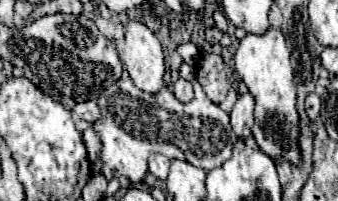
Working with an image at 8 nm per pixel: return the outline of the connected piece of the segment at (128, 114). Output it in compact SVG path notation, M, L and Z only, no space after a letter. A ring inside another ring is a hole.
M129 76L119 78L115 84L111 84L99 94L97 104L101 110L101 118L93 124L93 128L99 132L103 142L101 160L103 160L103 174L107 180L127 178L133 184L143 182L143 178L149 172L147 158L155 152L167 154L165 148L167 144L175 144L177 148L181 148L185 160L203 170L213 170L231 158L229 114L223 112L211 100L207 100L195 76L191 83L194 98L187 104L181 104L165 84L159 92L147 94L135 88ZM211 134L213 134L213 146L211 146Z

